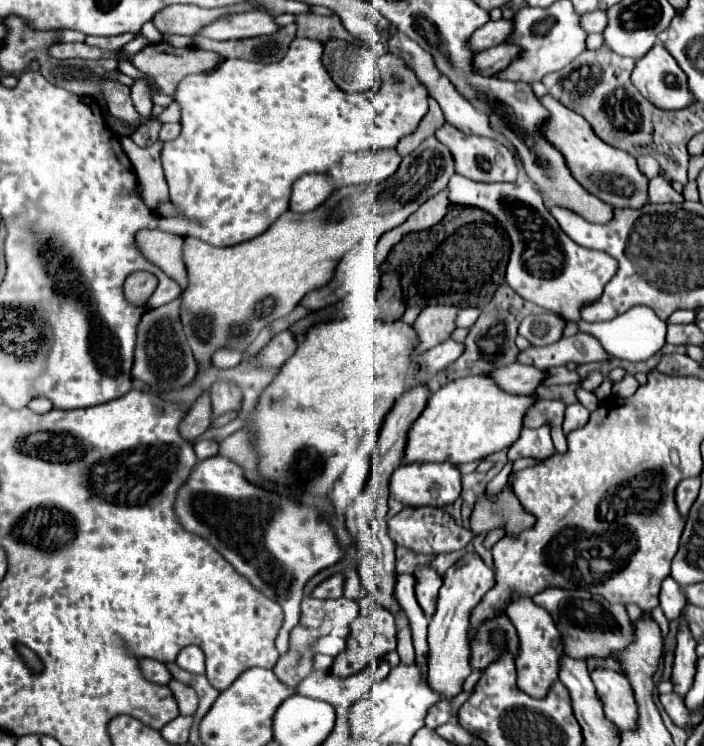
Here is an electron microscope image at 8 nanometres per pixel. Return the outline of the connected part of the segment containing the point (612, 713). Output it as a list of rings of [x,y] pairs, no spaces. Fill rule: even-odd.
[[[605,667],[593,669],[591,679],[599,693],[599,699],[603,701],[607,719],[619,729],[633,729],[637,721],[637,705],[629,681],[621,673]]]

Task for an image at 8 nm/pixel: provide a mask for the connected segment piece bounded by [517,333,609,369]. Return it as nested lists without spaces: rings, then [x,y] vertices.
[[[577,333],[573,337],[563,337],[561,341],[547,347],[529,347],[519,351],[517,363],[535,365],[537,369],[559,367],[569,361],[575,363],[591,363],[591,361],[607,361],[609,355],[603,351],[599,341],[589,333]]]

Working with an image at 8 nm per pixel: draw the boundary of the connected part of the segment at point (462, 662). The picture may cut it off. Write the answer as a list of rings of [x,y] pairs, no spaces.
[[[467,553],[461,557],[451,569],[447,569],[443,577],[443,587],[439,589],[439,601],[437,601],[437,611],[429,621],[429,685],[433,689],[439,689],[443,693],[445,701],[451,701],[463,691],[465,679],[471,675],[471,665],[469,665],[469,629],[471,629],[471,611],[481,603],[483,595],[495,585],[495,573],[483,563],[483,559],[477,553]]]

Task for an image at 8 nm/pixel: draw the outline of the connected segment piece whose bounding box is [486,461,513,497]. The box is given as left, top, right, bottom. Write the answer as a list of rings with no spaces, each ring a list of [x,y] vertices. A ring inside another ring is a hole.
[[[509,461],[501,470],[501,472],[491,481],[487,484],[486,490],[491,497],[493,495],[496,495],[501,491],[501,489],[506,485],[508,481],[508,475],[512,471],[513,462]]]

